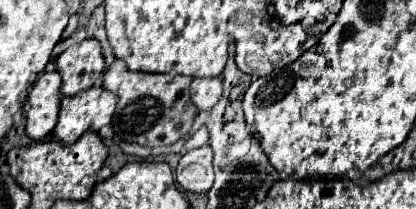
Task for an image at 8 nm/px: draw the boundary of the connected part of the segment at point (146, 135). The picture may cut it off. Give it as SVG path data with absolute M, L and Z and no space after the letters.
M116 59L104 73L102 79L102 89L112 91L118 95L118 103L116 103L116 111L114 111L114 119L112 119L112 129L114 133L126 141L126 143L138 143L144 147L158 147L158 145L172 145L178 139L182 139L190 127L192 121L196 117L196 107L190 101L190 83L192 77L182 77L182 75L170 75L170 73L132 73L126 69L126 65Z

